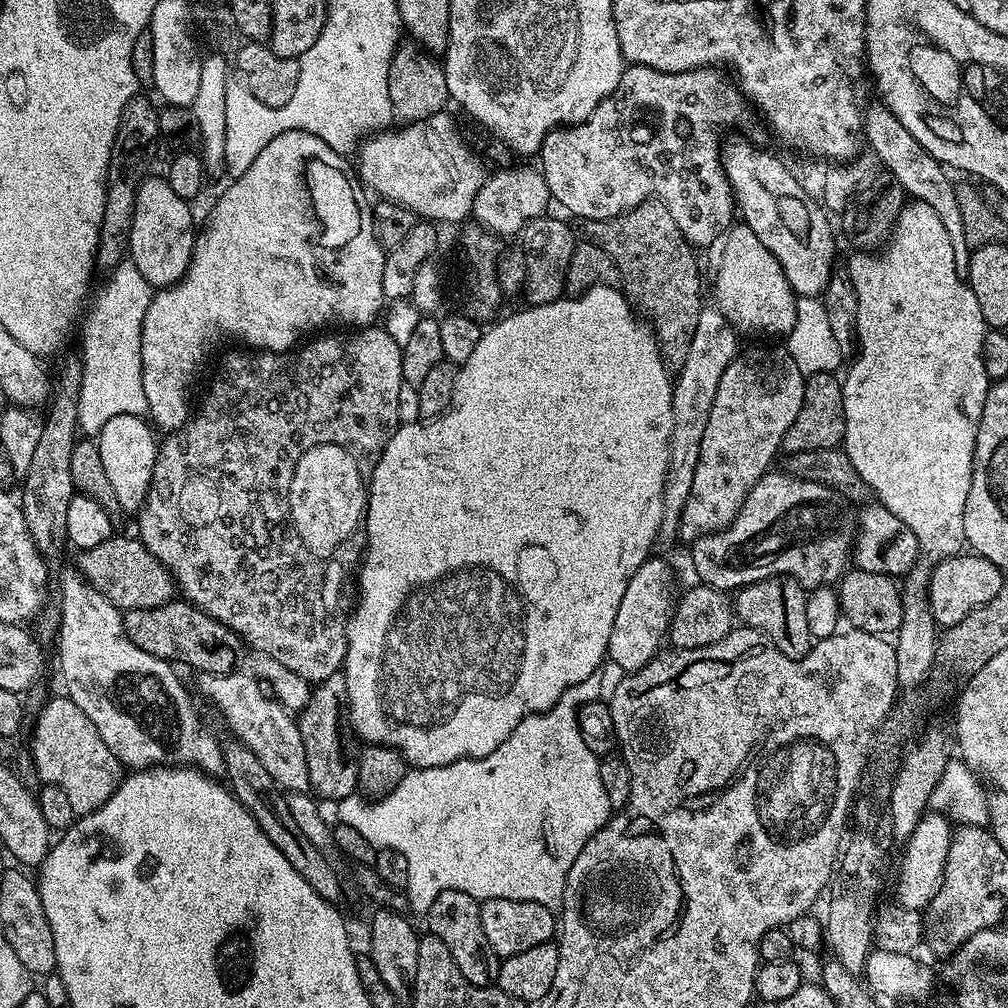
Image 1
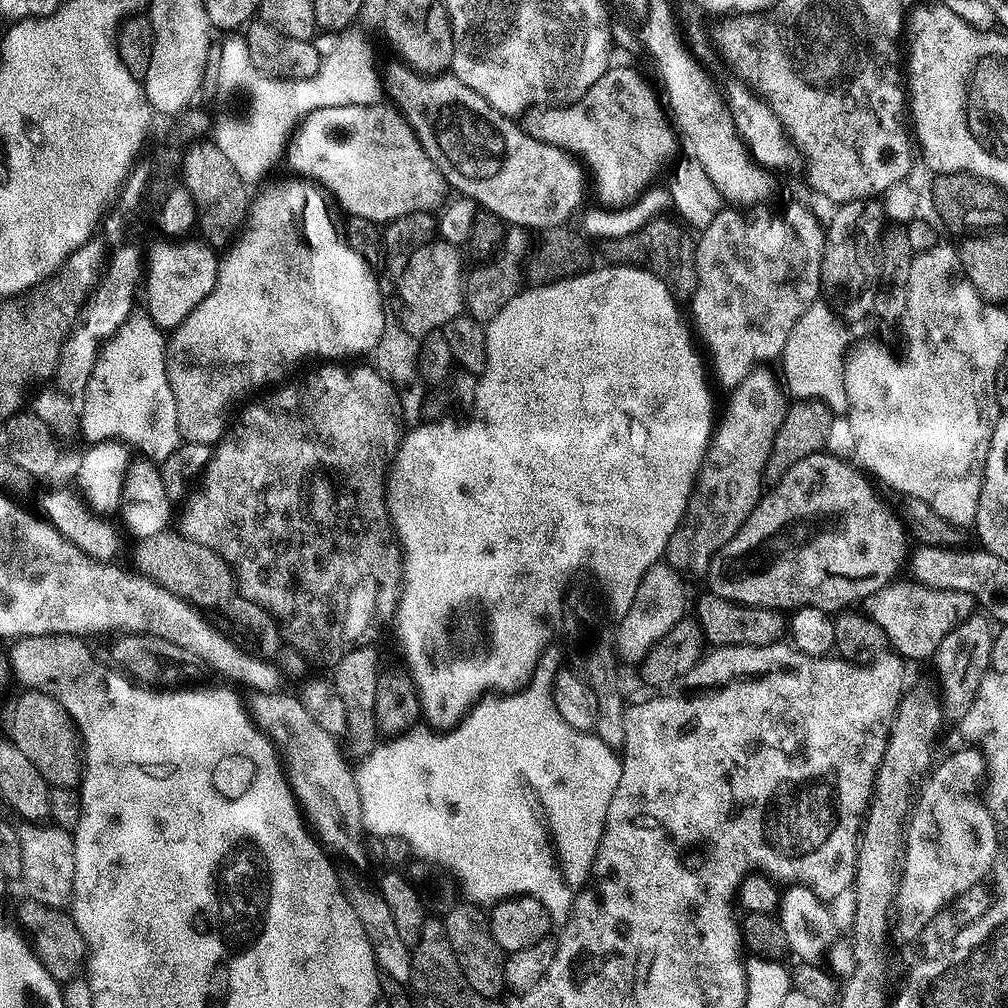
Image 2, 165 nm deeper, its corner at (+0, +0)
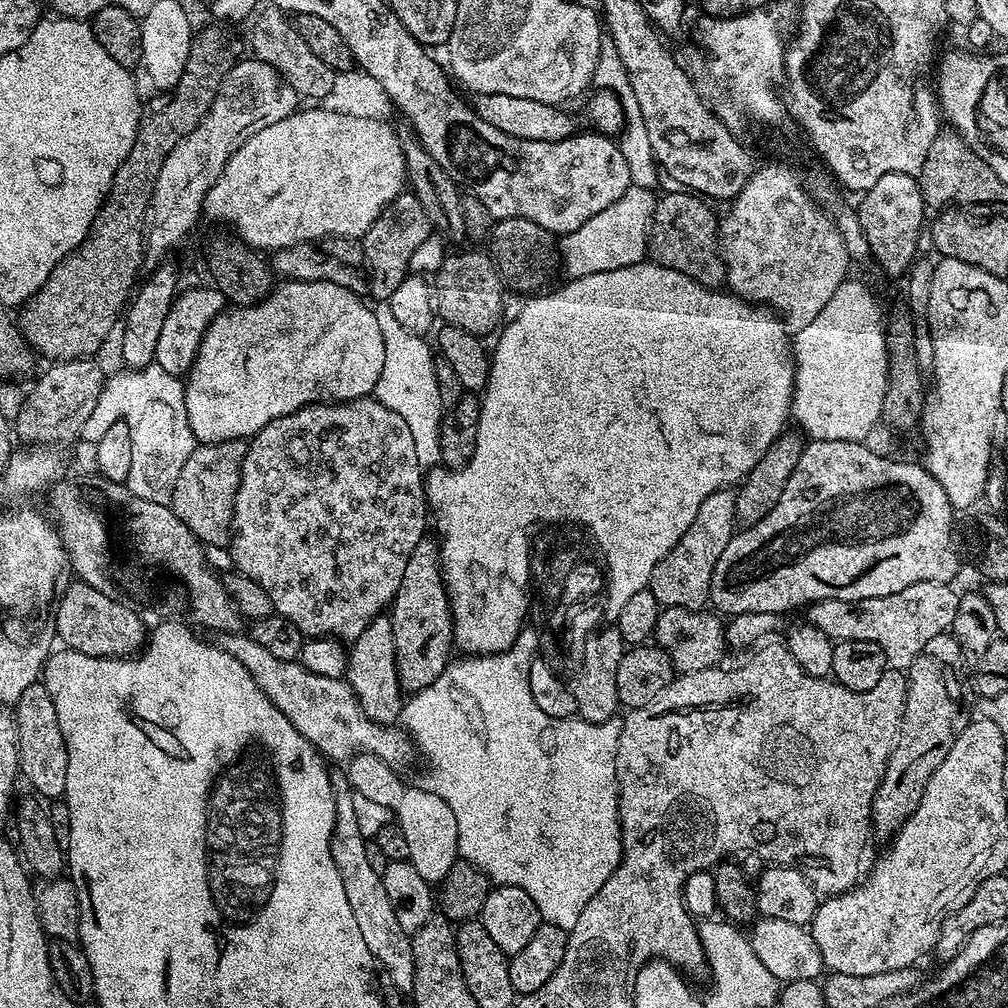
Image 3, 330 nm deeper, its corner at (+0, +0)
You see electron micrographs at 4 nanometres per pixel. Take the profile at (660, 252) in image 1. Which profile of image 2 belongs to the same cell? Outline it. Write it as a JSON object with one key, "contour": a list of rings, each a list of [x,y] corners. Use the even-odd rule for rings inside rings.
{"contour":[[[655,218],[648,224],[642,225],[631,236],[605,239],[605,261],[613,265],[627,264],[647,268],[653,272],[670,290],[670,294],[677,302],[691,301],[696,289],[696,250],[693,237],[688,237],[678,225],[668,218]]]}

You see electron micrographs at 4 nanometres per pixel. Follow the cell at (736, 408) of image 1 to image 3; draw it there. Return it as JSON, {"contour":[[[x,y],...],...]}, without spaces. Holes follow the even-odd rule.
{"contour":[[[721,490],[710,494],[706,502],[698,506],[698,514],[694,522],[690,522],[682,538],[678,538],[678,542],[664,555],[662,562],[654,566],[654,574],[647,589],[654,594],[658,604],[664,608],[703,609],[712,595],[714,566],[718,566],[718,558],[722,558],[722,550],[726,550],[737,528],[735,491]]]}

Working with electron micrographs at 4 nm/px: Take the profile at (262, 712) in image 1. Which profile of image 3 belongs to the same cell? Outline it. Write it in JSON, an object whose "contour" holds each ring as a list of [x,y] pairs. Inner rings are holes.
{"contour":[[[333,775],[332,787],[336,798],[336,821],[332,827],[332,857],[334,866],[338,866],[338,878],[342,878],[346,898],[350,902],[350,911],[354,913],[354,922],[358,922],[358,931],[362,934],[373,961],[379,967],[380,964],[384,967],[384,972],[392,979],[393,986],[404,994],[411,993],[414,986],[414,958],[409,933],[404,932],[402,926],[398,926],[394,906],[386,894],[386,886],[382,886],[380,873],[373,870],[366,858],[366,839],[358,830],[353,791],[347,775]]]}

